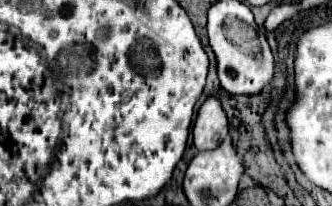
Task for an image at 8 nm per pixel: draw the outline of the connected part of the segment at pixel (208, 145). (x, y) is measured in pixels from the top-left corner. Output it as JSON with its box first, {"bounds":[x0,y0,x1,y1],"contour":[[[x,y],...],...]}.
{"bounds":[193,97,229,151],"contour":[[[209,97],[199,109],[199,115],[193,127],[193,143],[199,151],[211,151],[227,137],[227,133],[229,133],[227,115],[221,109],[219,99]]]}

